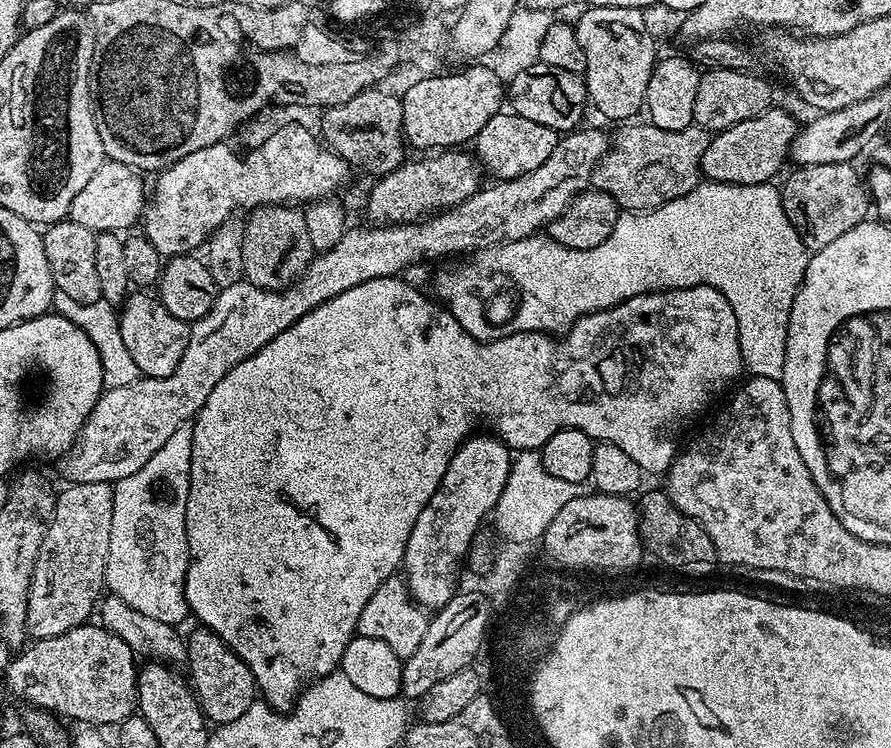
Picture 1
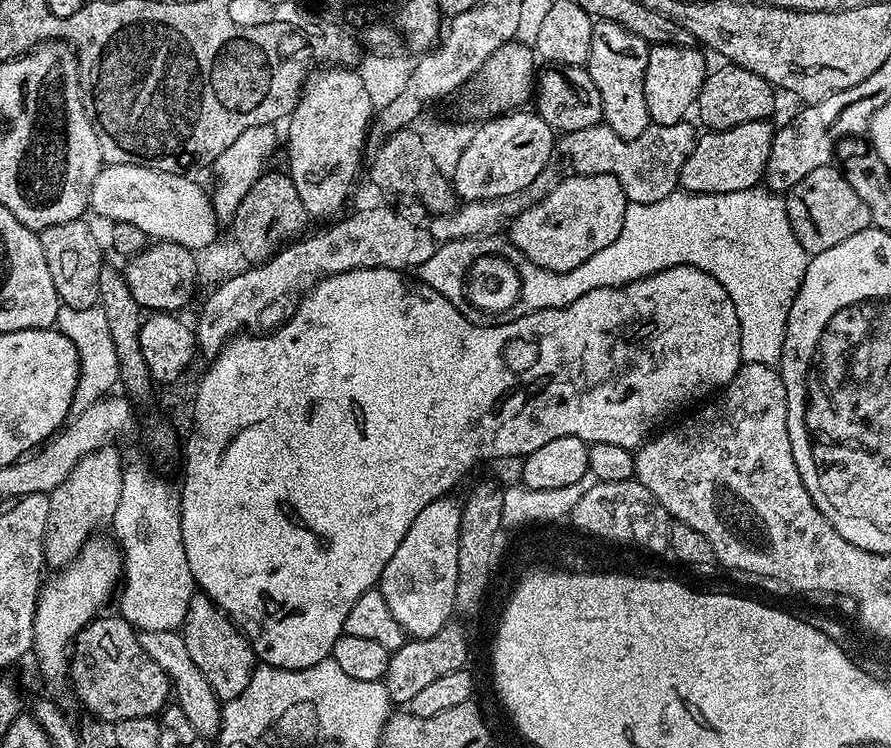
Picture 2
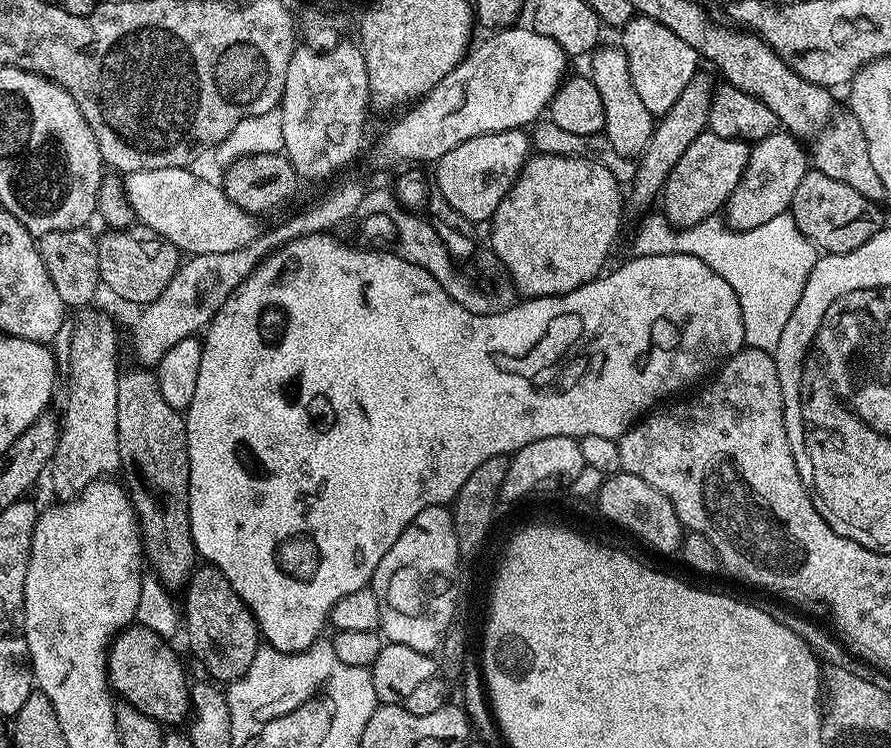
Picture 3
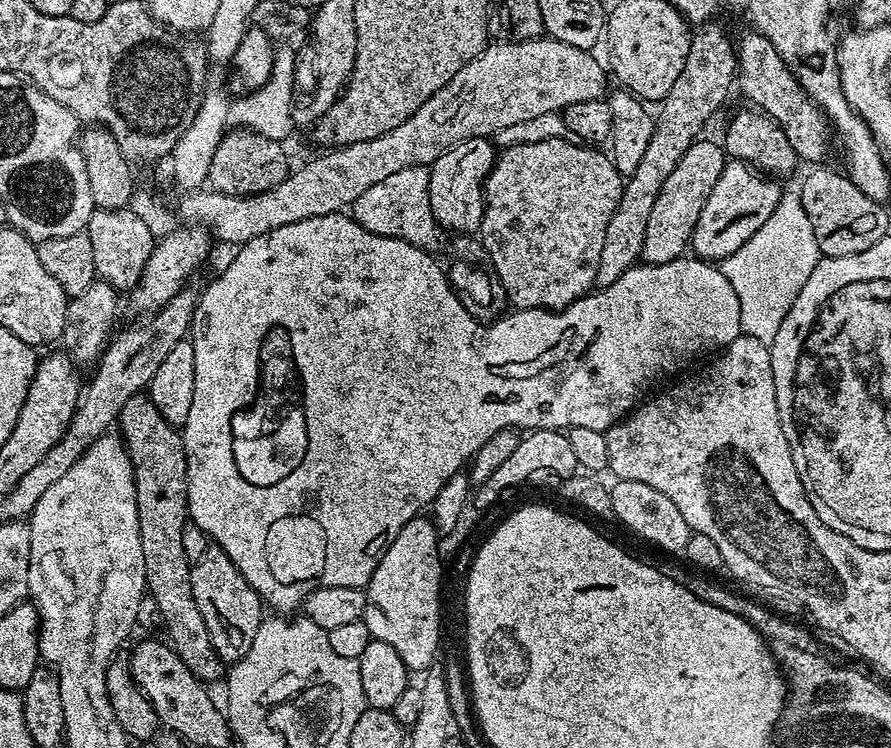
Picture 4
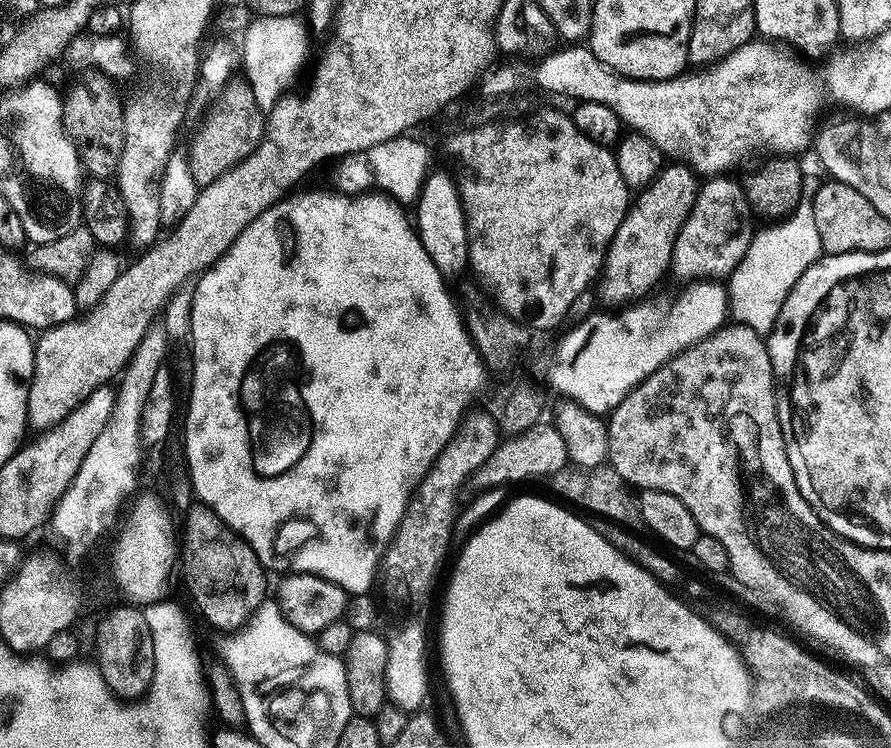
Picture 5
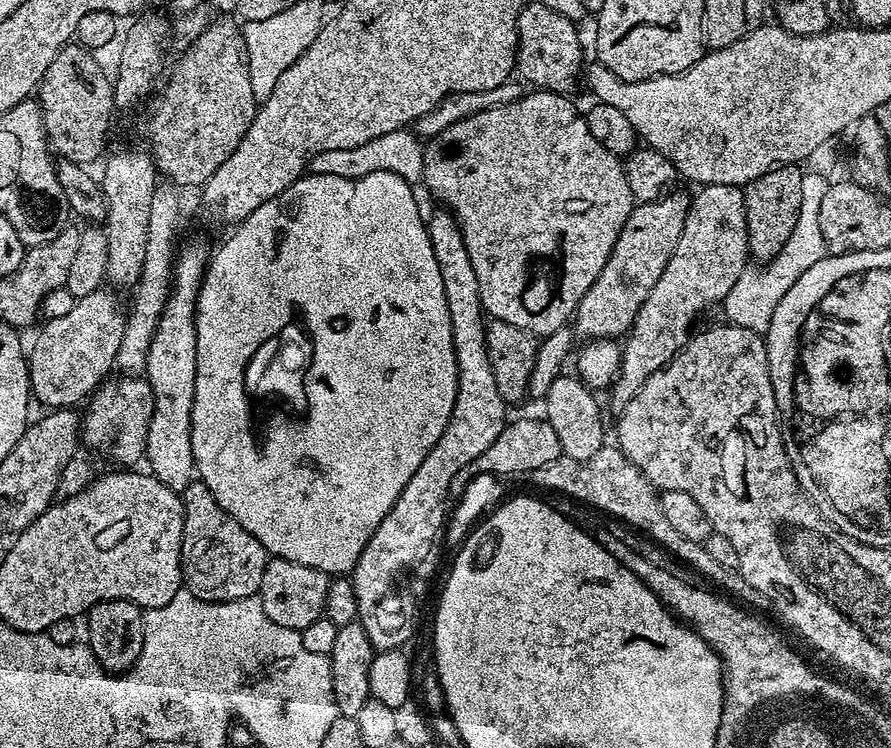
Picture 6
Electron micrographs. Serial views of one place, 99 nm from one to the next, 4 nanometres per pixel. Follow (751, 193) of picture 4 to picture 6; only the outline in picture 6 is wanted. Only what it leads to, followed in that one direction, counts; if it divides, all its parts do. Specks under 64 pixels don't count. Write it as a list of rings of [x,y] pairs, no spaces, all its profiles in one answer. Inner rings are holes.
[[[705,184],[697,192],[700,193],[691,197],[686,214],[686,226],[682,226],[678,246],[674,246],[674,254],[670,254],[670,262],[666,262],[666,270],[662,270],[662,278],[654,282],[654,290],[650,290],[650,298],[642,302],[623,341],[620,371],[617,372],[616,379],[610,385],[612,404],[616,410],[623,410],[630,402],[630,398],[638,394],[646,378],[650,378],[650,374],[654,374],[659,368],[666,367],[676,357],[677,352],[690,339],[690,333],[693,331],[692,323],[695,322],[696,316],[702,315],[711,304],[719,305],[723,302],[726,294],[730,294],[730,286],[734,286],[734,282],[738,282],[744,269],[749,267],[743,187],[735,184]]]

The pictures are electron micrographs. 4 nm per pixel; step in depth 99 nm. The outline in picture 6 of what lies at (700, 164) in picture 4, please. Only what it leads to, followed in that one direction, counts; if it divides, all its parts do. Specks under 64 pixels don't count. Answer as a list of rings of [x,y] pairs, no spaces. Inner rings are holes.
[[[673,190],[660,200],[636,204],[630,218],[626,218],[626,226],[622,226],[622,234],[618,234],[618,242],[614,242],[614,250],[602,266],[602,274],[586,290],[582,302],[578,302],[574,317],[574,332],[581,341],[616,340],[623,337],[631,328],[642,302],[650,298],[650,290],[654,290],[654,282],[662,278],[662,270],[666,270],[666,262],[670,262],[670,254],[674,254],[674,246],[678,246],[678,238],[682,234],[682,226],[686,226],[686,214],[690,203],[689,193]]]

